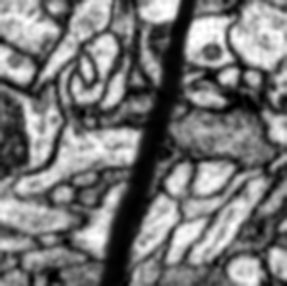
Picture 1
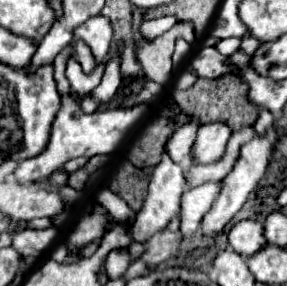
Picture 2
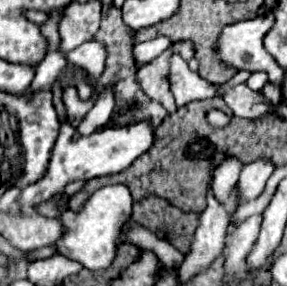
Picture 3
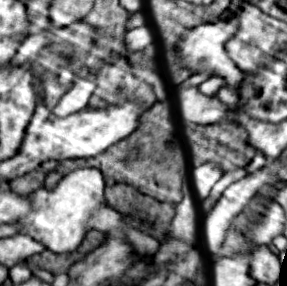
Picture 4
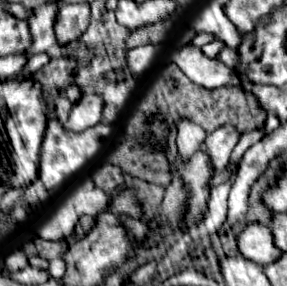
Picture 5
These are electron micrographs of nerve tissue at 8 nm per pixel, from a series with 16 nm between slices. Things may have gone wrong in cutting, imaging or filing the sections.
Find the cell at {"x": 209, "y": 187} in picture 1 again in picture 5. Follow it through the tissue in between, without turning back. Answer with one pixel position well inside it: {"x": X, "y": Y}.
{"x": 219, "y": 146}

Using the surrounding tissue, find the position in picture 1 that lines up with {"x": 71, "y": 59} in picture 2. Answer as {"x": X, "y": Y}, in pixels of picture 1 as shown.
{"x": 74, "y": 74}

